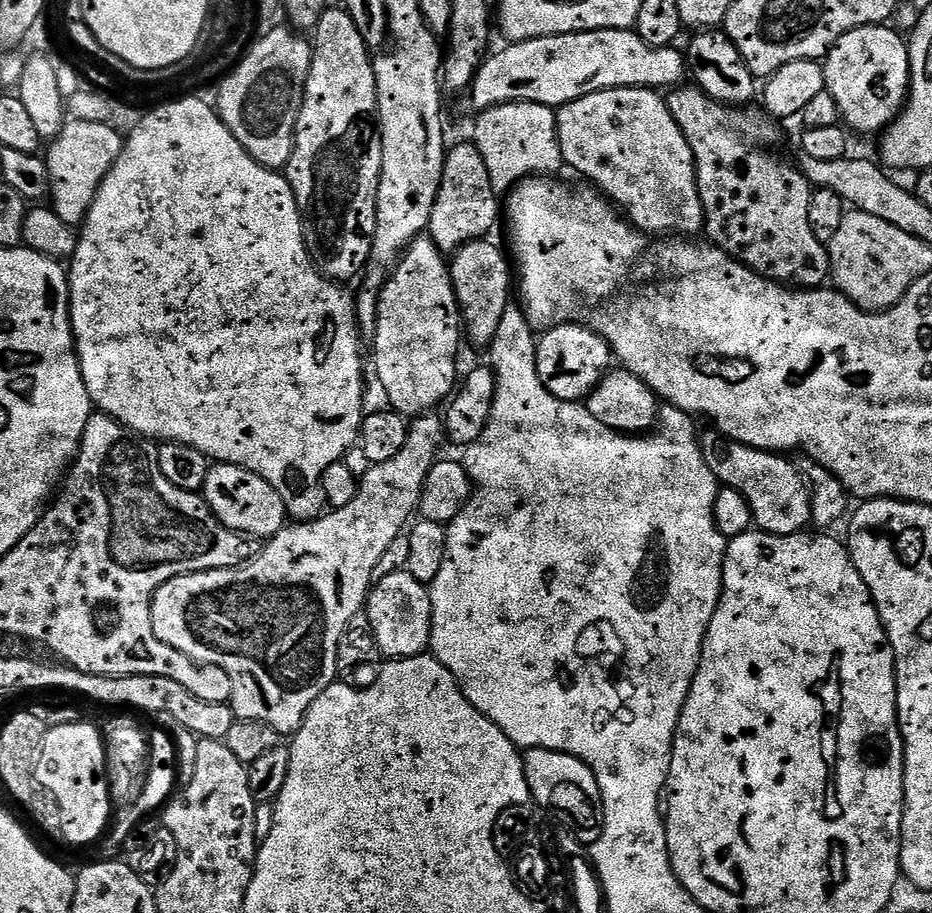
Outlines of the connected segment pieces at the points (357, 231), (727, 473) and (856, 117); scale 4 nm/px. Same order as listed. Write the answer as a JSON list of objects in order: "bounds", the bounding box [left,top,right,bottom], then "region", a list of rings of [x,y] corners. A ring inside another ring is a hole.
[{"bounds":[286,6,382,282],"region":[[[329,6],[318,18],[311,37],[312,65],[304,87],[302,106],[296,113],[294,150],[286,175],[296,195],[304,223],[304,241],[312,263],[337,282],[348,282],[365,271],[372,256],[372,239],[376,229],[376,199],[382,174],[382,142],[376,110],[376,75],[372,69],[373,53],[362,42],[354,18],[342,6]]]},{"bounds":[702,430,812,536],"region":[[[709,430],[708,433],[703,433],[702,436],[702,447],[704,449],[704,457],[706,458],[706,462],[710,466],[710,470],[712,473],[716,475],[717,481],[723,487],[733,488],[734,490],[738,490],[743,494],[744,497],[748,499],[752,506],[752,518],[755,524],[755,527],[759,529],[761,532],[768,532],[772,536],[795,536],[797,534],[803,533],[805,531],[804,527],[809,527],[812,524],[812,493],[810,491],[810,485],[806,479],[805,473],[803,471],[799,472],[798,469],[795,468],[794,465],[791,464],[791,459],[785,458],[783,455],[777,454],[775,452],[764,452],[760,448],[751,448],[750,446],[746,446],[745,444],[740,444],[737,440],[729,440],[720,435],[719,432],[715,430]]]},{"bounds":[823,24,912,133],"region":[[[871,24],[842,34],[842,38],[838,38],[835,46],[828,51],[823,66],[824,87],[834,102],[838,102],[843,123],[853,133],[883,133],[900,115],[908,99],[908,85],[912,79],[908,45],[895,27]]]}]

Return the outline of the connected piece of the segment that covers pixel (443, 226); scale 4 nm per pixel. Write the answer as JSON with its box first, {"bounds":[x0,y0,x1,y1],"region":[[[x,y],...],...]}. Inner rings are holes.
{"bounds":[427,142,502,254],"region":[[[465,142],[456,144],[453,148],[451,145],[444,157],[442,182],[427,230],[436,251],[441,254],[454,254],[463,244],[485,239],[489,235],[492,223],[502,216],[501,201],[499,204],[496,200],[499,200],[498,193],[492,188],[486,162],[482,162],[482,154],[478,154],[475,144]]]}

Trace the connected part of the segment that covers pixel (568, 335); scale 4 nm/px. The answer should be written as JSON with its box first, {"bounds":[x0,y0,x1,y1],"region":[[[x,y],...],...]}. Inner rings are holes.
{"bounds":[536,324,613,401],"region":[[[563,324],[547,329],[536,345],[538,378],[542,378],[542,386],[559,400],[587,401],[588,395],[600,385],[613,364],[612,350],[605,340],[582,324]]]}

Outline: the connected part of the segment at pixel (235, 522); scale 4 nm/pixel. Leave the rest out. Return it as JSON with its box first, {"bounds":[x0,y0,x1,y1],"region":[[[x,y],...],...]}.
{"bounds":[202,463,289,538],"region":[[[213,463],[208,470],[202,493],[208,509],[232,532],[240,532],[249,538],[271,538],[279,534],[289,519],[282,494],[270,486],[258,474],[233,464]]]}

